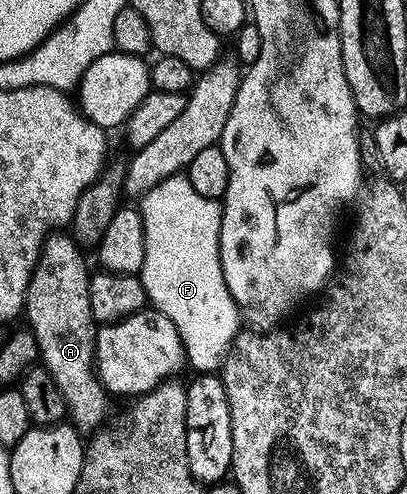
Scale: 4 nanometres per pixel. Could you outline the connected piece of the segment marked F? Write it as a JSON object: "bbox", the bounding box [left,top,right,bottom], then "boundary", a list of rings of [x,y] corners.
{"bbox":[137,173,241,372],"boundary":[[[178,173],[145,192],[138,200],[137,210],[145,229],[145,261],[141,278],[150,306],[165,313],[165,317],[177,325],[177,333],[185,348],[185,359],[192,372],[218,372],[241,330],[241,312],[225,285],[219,256],[222,206],[214,199],[201,197],[186,174]]]}

